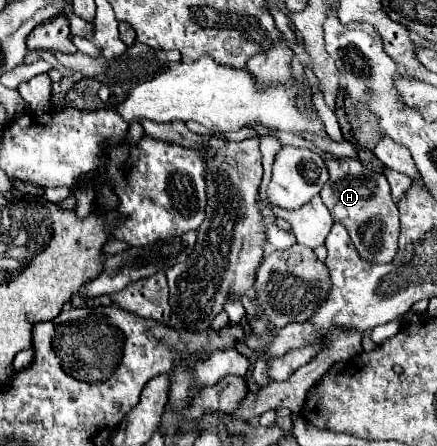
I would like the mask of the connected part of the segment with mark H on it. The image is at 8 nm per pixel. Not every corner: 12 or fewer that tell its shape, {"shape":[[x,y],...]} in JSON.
{"shape":[[326,159],[320,197],[366,261],[398,253],[398,207],[382,173]]}

